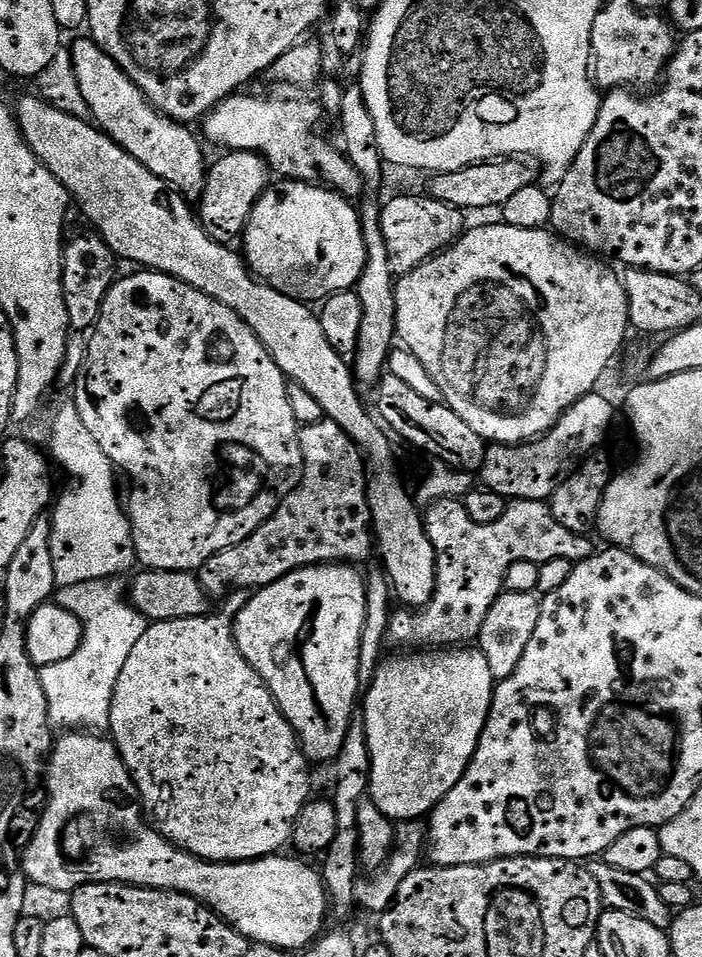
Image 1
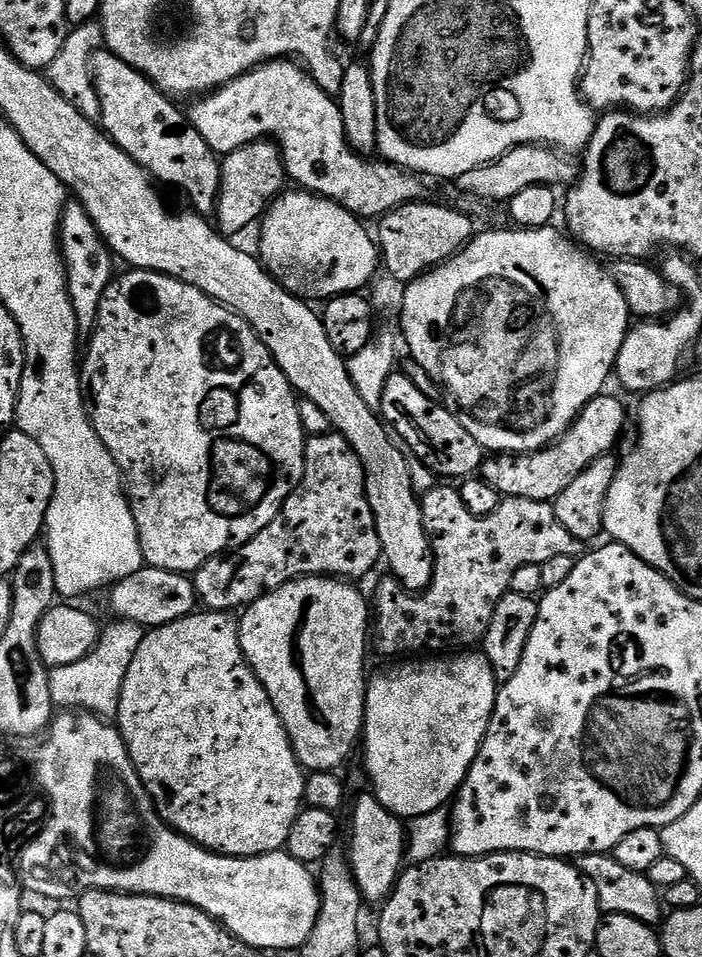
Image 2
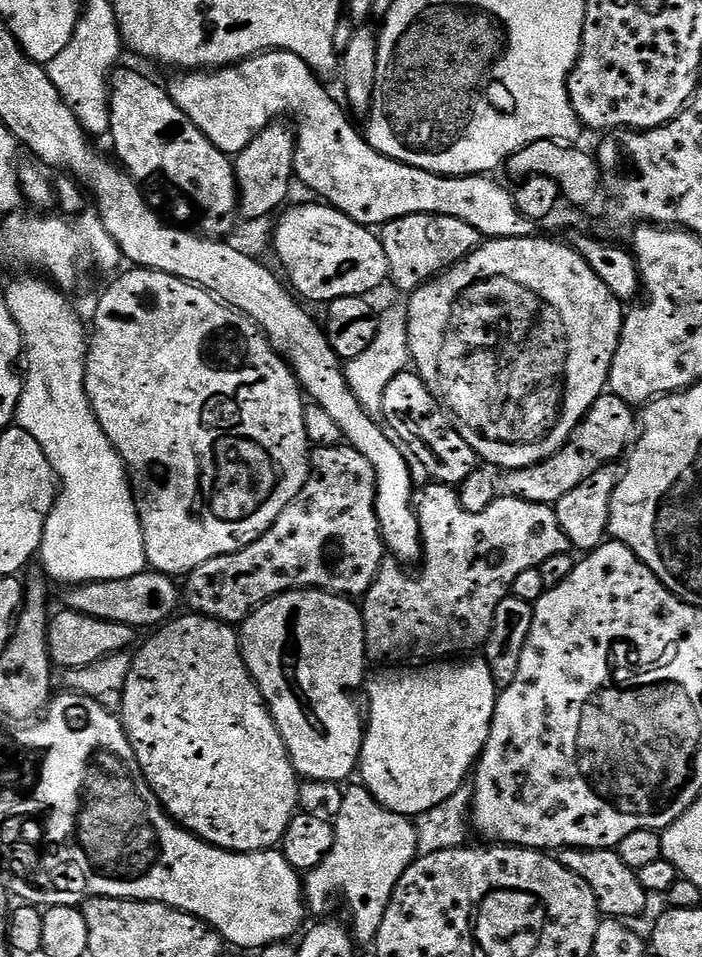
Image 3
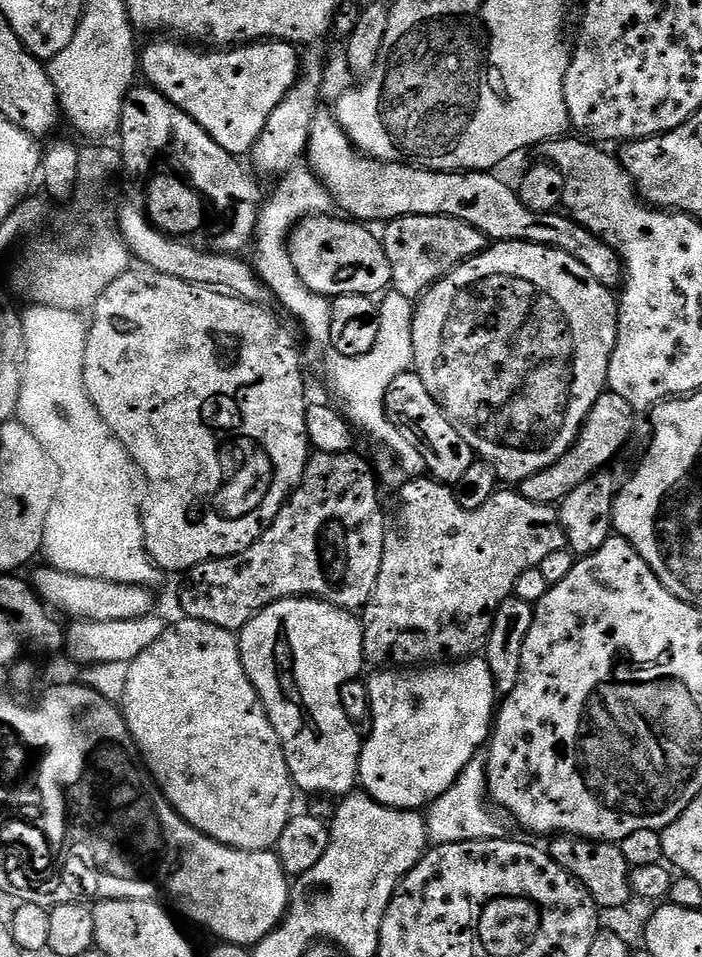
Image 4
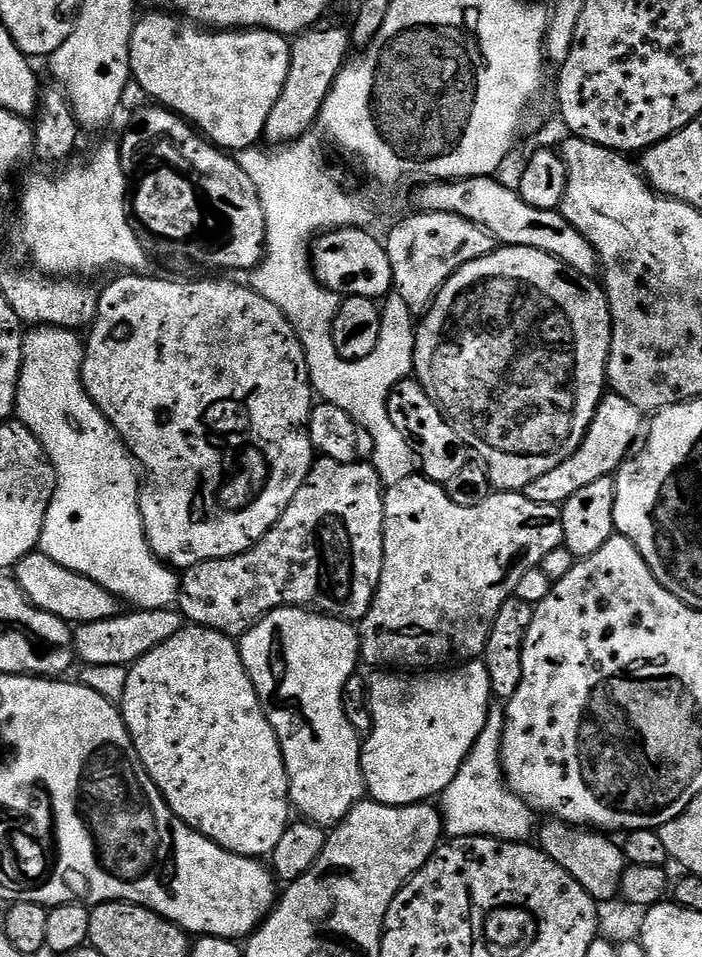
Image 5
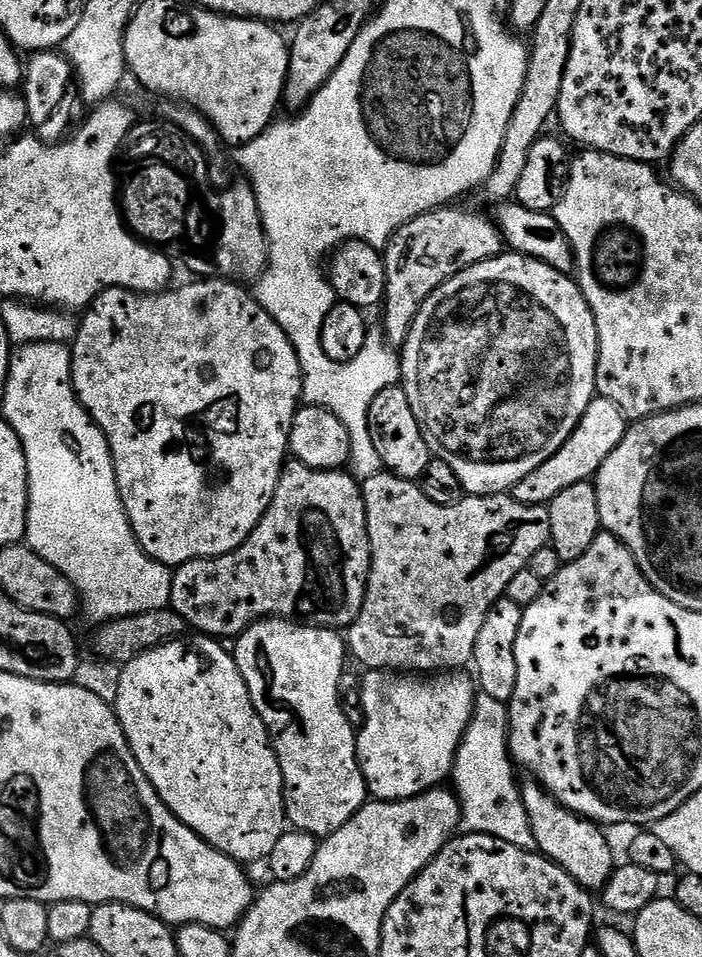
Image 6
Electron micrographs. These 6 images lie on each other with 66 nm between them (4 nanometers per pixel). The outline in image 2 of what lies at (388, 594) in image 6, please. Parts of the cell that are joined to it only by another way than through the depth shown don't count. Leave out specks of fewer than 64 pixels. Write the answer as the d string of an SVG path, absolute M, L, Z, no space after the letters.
M455 487L452 488L432 488L428 493L423 493L422 507L424 510L424 528L428 531L428 540L432 544L432 580L428 583L427 589L419 594L413 594L406 591L394 578L387 578L376 588L376 604L374 600L374 619L370 624L370 644L380 656L396 656L392 658L404 658L409 654L444 654L449 650L468 650L473 646L479 645L483 641L486 630L490 626L490 618L494 614L497 602L510 591L512 587L512 579L514 574L522 566L527 564L545 564L550 562L550 558L559 558L562 554L567 556L579 557L585 551L585 541L574 538L574 534L570 534L570 530L566 530L566 526L562 526L562 522L556 520L556 510L551 503L542 500L513 500L511 498L501 499L498 510L494 510L494 514L486 514L485 516L475 516L470 514L470 510L466 510L459 491Z

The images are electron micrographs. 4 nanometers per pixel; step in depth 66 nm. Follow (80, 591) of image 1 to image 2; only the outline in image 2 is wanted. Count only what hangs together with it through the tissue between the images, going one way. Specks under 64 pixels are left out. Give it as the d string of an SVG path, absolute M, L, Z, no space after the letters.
M116 620L100 633L100 641L86 658L74 662L70 666L51 669L50 694L52 703L60 710L83 710L99 716L108 722L118 714L118 702L122 694L122 682L126 678L126 670L142 642L145 629L129 620Z

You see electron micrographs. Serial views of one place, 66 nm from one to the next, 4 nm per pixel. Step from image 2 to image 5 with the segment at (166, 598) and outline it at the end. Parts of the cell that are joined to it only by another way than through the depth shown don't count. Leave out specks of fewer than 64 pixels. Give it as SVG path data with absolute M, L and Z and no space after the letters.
M39 550L26 554L26 558L22 558L16 563L14 578L18 582L20 589L26 594L26 598L35 608L38 610L46 610L50 614L57 616L60 620L68 621L69 625L72 626L98 622L99 620L110 618L111 616L121 615L122 612L121 601L117 600L116 596L110 594L102 586L98 586L98 584L90 578L86 578L74 570L66 570L66 566L54 562L45 552Z

